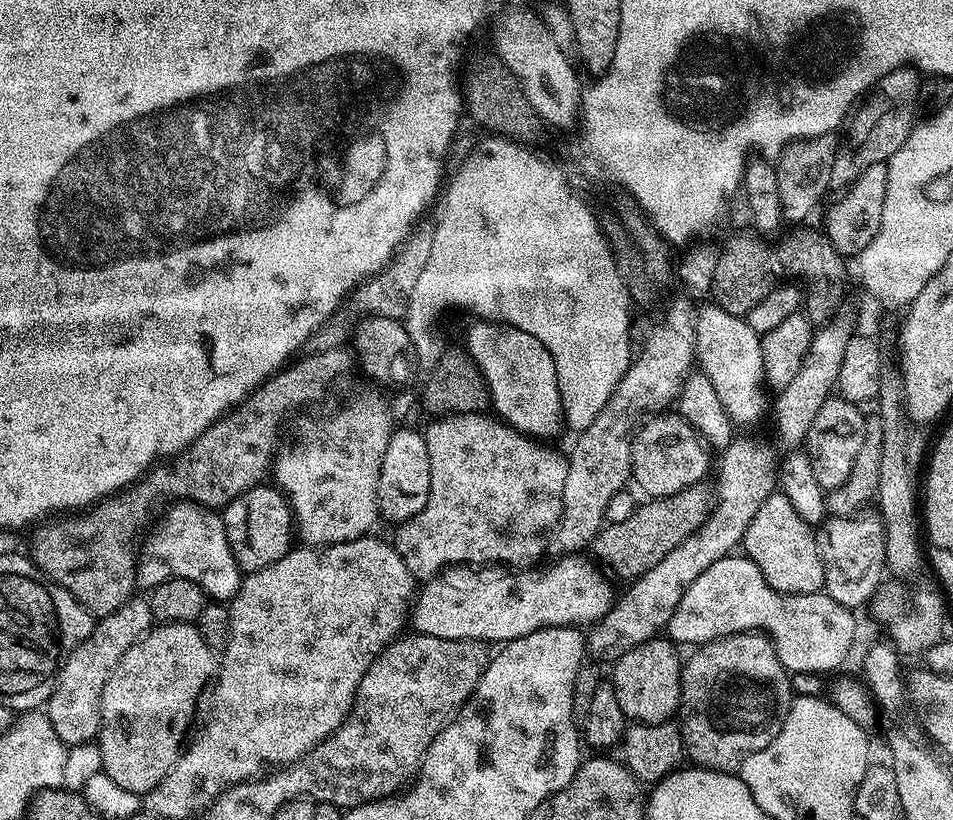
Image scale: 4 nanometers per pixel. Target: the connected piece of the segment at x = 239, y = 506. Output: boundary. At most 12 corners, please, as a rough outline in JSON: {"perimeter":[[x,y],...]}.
{"perimeter":[[257,486],[222,510],[241,573],[293,547],[294,513],[279,487]]}

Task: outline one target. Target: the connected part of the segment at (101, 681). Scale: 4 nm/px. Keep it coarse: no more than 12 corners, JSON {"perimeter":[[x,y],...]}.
{"perimeter":[[147,599],[99,617],[46,705],[64,745],[99,737],[102,690],[153,627]]}

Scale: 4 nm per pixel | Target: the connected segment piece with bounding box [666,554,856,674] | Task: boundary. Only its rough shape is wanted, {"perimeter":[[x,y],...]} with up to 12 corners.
{"perimeter":[[733,554],[690,582],[666,632],[699,646],[763,630],[789,673],[829,674],[856,640],[823,590],[781,595]]}

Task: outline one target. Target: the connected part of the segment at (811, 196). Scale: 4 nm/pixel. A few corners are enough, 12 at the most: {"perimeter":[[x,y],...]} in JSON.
{"perimeter":[[836,132],[775,161],[783,219],[799,225],[829,191]]}

